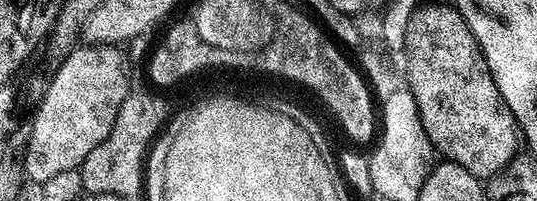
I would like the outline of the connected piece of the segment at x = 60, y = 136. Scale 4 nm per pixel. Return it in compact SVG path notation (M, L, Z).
M82 44L63 55L60 67L47 83L46 89L39 99L40 107L36 115L30 118L32 131L29 146L24 154L24 172L33 182L50 180L57 172L79 170L81 164L110 136L110 128L114 128L114 120L118 116L118 108L122 108L122 100L130 92L128 74L124 71L124 58L117 47L112 44Z

